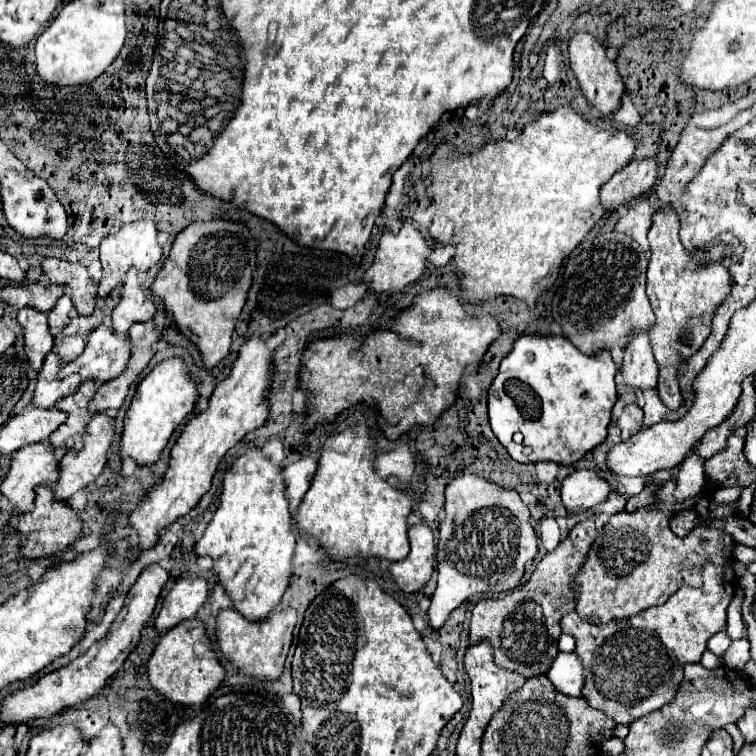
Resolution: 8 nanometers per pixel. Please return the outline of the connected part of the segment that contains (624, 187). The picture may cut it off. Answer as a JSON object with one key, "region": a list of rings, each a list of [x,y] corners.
{"region":[[[655,158],[633,160],[629,166],[615,172],[601,186],[601,202],[605,210],[613,212],[623,204],[631,202],[635,196],[649,192],[657,182],[657,172],[659,168]]]}

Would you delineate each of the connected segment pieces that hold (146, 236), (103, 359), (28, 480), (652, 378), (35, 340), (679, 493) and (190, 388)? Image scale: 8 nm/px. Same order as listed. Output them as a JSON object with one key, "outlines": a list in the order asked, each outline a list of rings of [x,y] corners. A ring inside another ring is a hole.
{"outlines":[[[[137,220],[131,224],[123,224],[119,228],[119,232],[109,234],[107,238],[103,238],[101,242],[101,264],[103,264],[103,278],[101,278],[101,292],[99,296],[105,298],[109,296],[109,292],[121,284],[125,272],[135,266],[139,270],[147,270],[151,266],[155,266],[163,256],[163,248],[157,242],[157,224],[153,220]]],[[[101,324],[89,338],[83,354],[61,368],[61,378],[69,374],[81,374],[81,380],[101,380],[107,382],[119,376],[131,358],[129,336],[115,334],[111,324]]],[[[49,440],[23,446],[13,454],[13,464],[1,484],[1,492],[17,512],[33,508],[35,486],[55,486],[55,480],[59,480],[59,458]]],[[[637,334],[625,346],[621,376],[627,388],[643,390],[657,386],[657,364],[649,346],[647,334]]],[[[29,306],[29,308],[19,310],[17,320],[23,326],[27,360],[31,362],[31,366],[35,370],[41,370],[47,352],[53,348],[51,330],[47,326],[47,314]]],[[[691,450],[689,456],[683,460],[681,470],[677,474],[677,488],[675,498],[683,502],[685,498],[691,498],[699,494],[705,486],[705,474],[703,474],[703,458],[699,458],[697,450]]],[[[167,358],[159,362],[145,380],[139,382],[135,396],[131,400],[131,408],[125,416],[125,428],[121,438],[119,454],[121,458],[135,458],[137,464],[153,464],[159,460],[161,450],[167,446],[175,428],[193,412],[197,400],[197,384],[189,378],[187,366],[181,358]]]]}

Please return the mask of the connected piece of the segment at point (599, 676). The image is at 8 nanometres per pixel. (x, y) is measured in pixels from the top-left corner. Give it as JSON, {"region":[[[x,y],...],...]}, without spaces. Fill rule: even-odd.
{"region":[[[705,562],[705,566],[701,568],[701,578],[703,578],[701,588],[683,584],[683,588],[679,588],[665,604],[639,612],[637,616],[631,618],[615,618],[605,624],[587,622],[577,612],[569,612],[561,618],[563,632],[573,634],[573,638],[577,640],[575,654],[585,666],[585,680],[587,680],[583,688],[583,696],[593,708],[605,712],[615,722],[627,724],[653,710],[663,708],[675,698],[679,684],[683,682],[683,666],[689,662],[699,662],[701,654],[707,650],[707,640],[725,628],[725,618],[727,618],[725,610],[735,596],[737,578],[731,564]]]}

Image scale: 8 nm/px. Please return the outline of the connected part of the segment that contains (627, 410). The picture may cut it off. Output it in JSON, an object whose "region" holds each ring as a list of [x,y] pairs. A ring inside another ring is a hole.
{"region":[[[627,404],[617,420],[623,442],[641,430],[641,422],[643,422],[643,410],[639,408],[639,404]]]}

